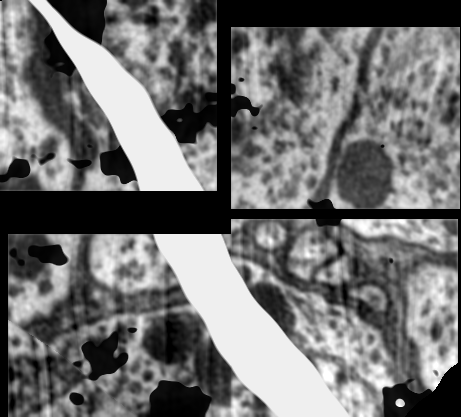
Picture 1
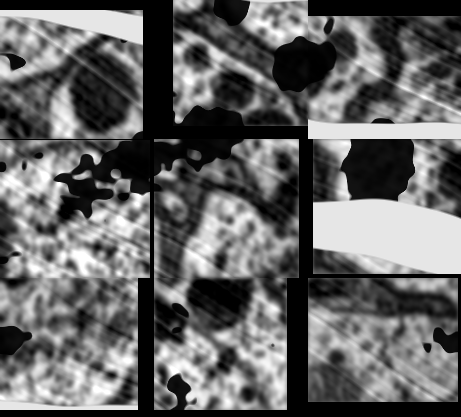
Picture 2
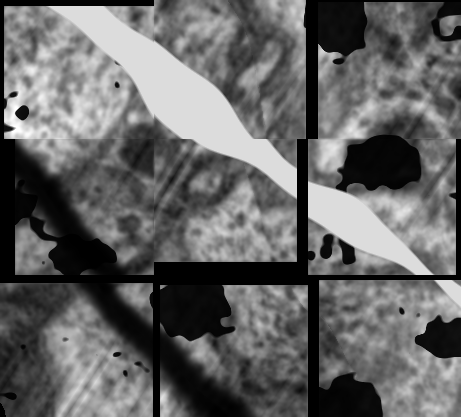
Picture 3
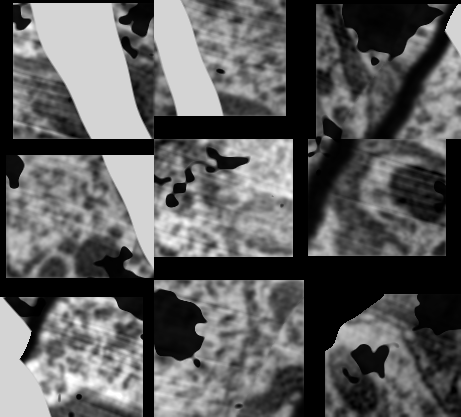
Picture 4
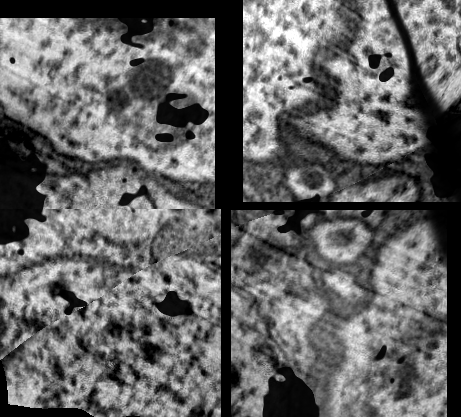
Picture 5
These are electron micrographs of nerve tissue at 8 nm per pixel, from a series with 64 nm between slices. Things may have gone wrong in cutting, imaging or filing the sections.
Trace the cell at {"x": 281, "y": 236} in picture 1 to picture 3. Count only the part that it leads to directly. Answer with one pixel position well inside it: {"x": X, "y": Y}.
{"x": 207, "y": 182}

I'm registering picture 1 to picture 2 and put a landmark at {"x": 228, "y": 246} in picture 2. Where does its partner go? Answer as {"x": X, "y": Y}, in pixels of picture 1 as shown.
{"x": 434, "y": 302}

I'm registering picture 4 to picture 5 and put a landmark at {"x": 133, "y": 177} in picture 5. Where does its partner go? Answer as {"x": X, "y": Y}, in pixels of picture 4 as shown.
{"x": 326, "y": 21}

